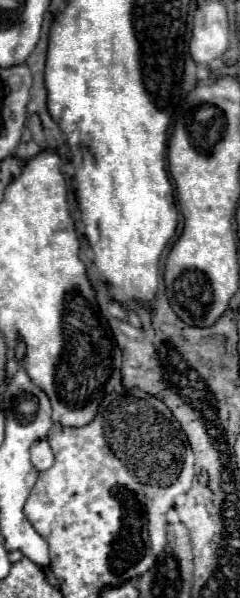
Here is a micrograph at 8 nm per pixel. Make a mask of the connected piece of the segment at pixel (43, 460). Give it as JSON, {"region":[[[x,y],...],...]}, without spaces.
{"region":[[[39,439],[31,447],[31,463],[35,465],[37,471],[45,471],[53,465],[53,451],[47,443],[47,439]]]}

